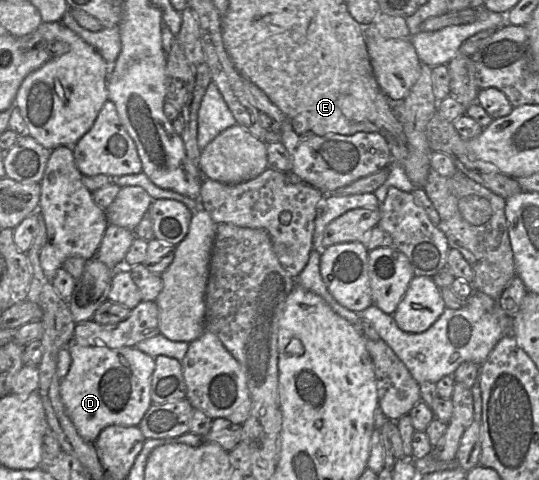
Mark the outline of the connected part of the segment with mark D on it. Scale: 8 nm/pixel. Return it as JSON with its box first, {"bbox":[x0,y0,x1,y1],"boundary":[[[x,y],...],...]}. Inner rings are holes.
{"bbox":[60,340,155,444],"boundary":[[[74,340],[66,349],[71,356],[71,365],[67,375],[60,380],[60,396],[79,435],[94,444],[99,433],[109,425],[138,426],[152,404],[150,386],[155,359],[135,347],[85,346]]]}

